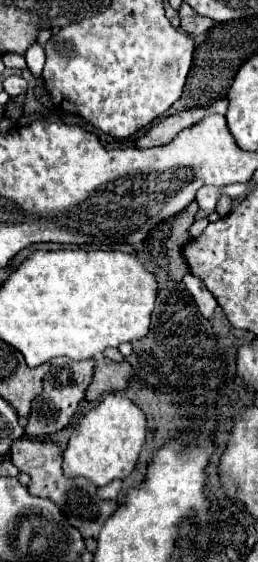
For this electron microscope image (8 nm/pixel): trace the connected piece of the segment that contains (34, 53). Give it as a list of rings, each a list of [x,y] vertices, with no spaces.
[[[32,44],[32,46],[26,50],[24,58],[26,58],[26,66],[28,66],[28,70],[30,70],[32,74],[40,76],[40,74],[42,74],[42,68],[44,68],[44,60],[46,60],[46,56],[44,56],[44,48],[42,48],[40,44]]]

